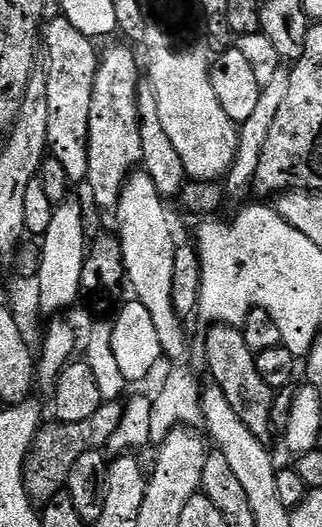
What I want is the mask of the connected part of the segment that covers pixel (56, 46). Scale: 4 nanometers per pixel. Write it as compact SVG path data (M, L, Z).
M51 17L44 26L44 73L48 80L48 154L60 160L71 183L82 184L88 172L88 116L100 61L99 47L68 19Z

